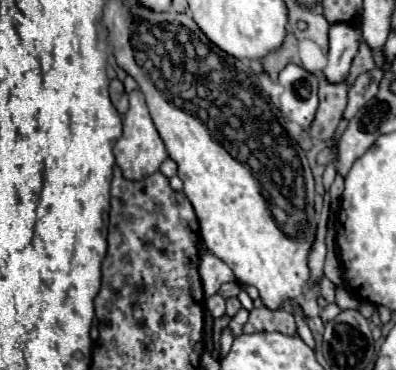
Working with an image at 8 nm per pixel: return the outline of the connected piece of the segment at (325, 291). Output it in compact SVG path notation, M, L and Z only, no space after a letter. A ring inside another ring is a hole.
M323 277L323 279L319 281L319 293L321 293L321 297L323 297L325 301L333 301L333 299L335 299L335 285L333 285L327 277Z

